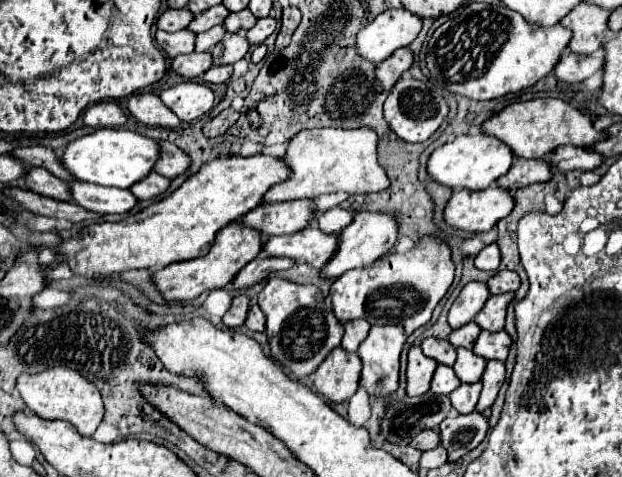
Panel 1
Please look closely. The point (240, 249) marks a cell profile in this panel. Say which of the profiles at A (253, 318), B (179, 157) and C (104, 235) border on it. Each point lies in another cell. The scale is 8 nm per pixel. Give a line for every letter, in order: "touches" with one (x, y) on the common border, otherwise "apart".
A: apart
B: apart
C: touches (209, 248)

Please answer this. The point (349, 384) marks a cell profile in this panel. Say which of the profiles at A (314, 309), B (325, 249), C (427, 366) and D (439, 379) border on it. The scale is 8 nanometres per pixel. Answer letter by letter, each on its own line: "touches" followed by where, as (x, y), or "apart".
A: touches (325, 356)
B: apart
C: apart
D: apart

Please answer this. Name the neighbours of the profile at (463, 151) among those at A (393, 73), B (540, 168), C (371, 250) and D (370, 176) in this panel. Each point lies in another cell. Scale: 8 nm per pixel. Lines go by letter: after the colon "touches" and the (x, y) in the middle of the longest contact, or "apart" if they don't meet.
A: apart
B: touches (502, 175)
C: apart
D: apart

